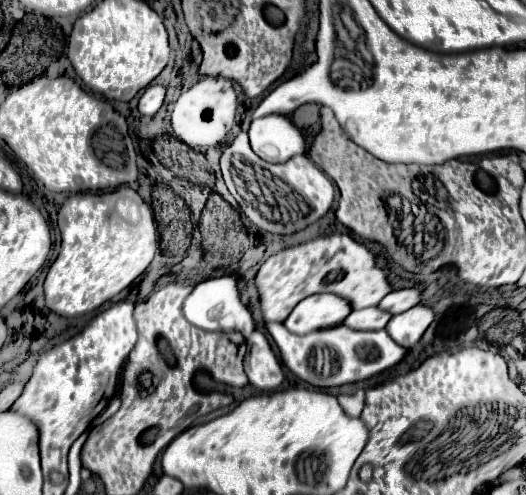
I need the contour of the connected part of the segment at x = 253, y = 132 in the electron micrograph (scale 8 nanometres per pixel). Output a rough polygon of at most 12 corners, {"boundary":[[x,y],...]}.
{"boundary":[[284,116],[254,120],[252,152],[266,162],[306,154],[304,132]]}

